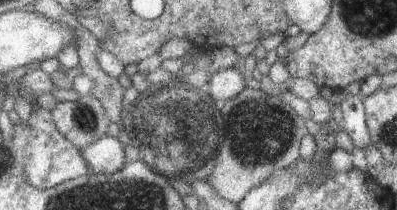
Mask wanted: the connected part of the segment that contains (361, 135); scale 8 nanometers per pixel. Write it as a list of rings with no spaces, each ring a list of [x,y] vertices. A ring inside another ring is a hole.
[[[358,95],[346,97],[339,105],[343,114],[342,128],[350,135],[355,147],[362,151],[372,146],[373,138],[367,126],[367,114],[363,98]]]

